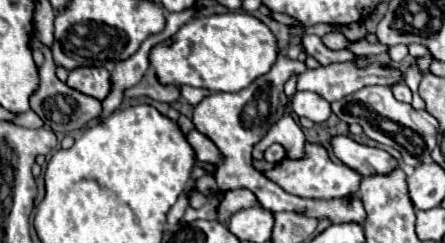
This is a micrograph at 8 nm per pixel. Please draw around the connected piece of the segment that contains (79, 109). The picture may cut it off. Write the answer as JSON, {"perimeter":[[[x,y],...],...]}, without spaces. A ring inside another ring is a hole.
{"perimeter":[[[45,57],[45,63],[39,67],[39,87],[33,91],[33,97],[29,97],[29,105],[45,121],[45,125],[49,129],[53,129],[55,133],[79,131],[85,123],[89,123],[91,119],[97,119],[103,111],[101,101],[97,101],[95,97],[89,97],[85,93],[77,93],[75,89],[69,89],[63,81],[57,79],[51,57],[49,59]]]}

